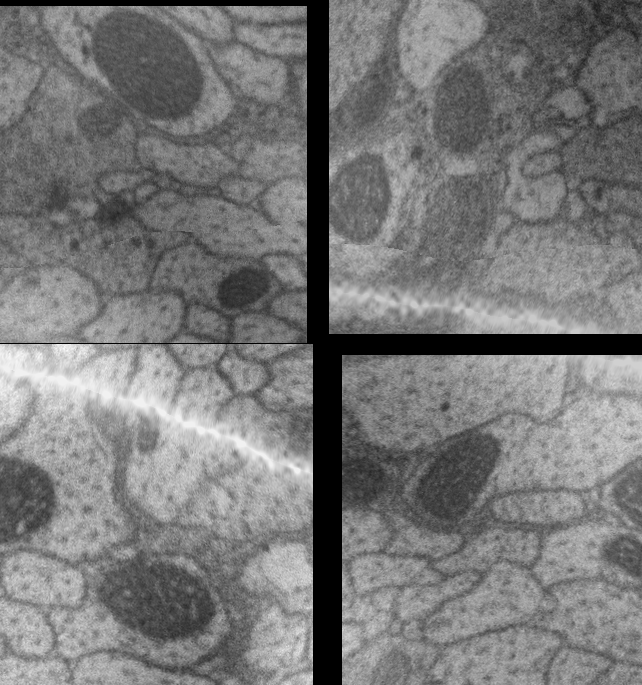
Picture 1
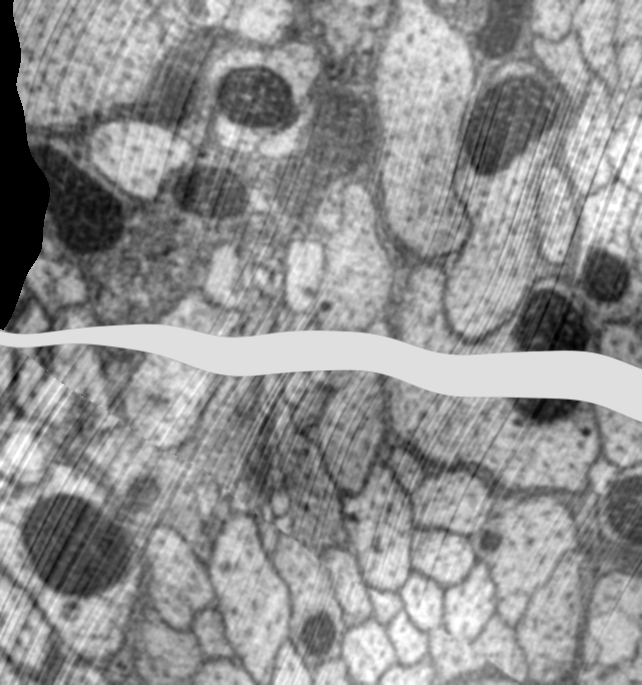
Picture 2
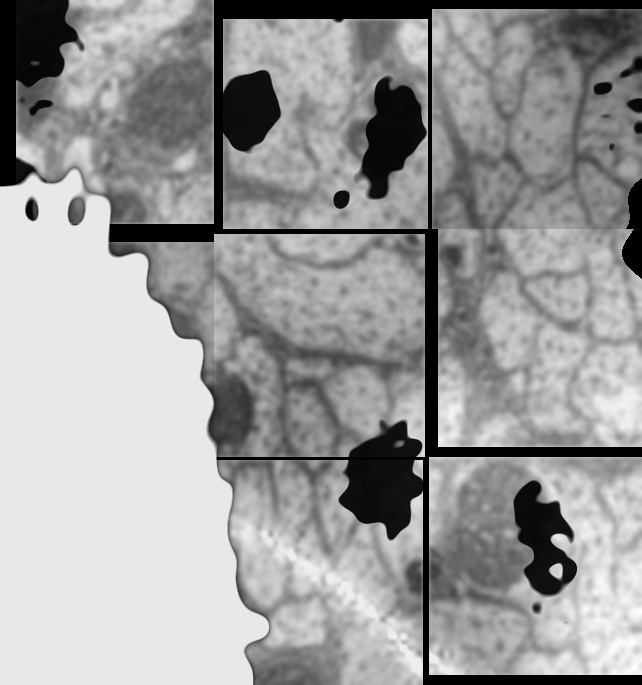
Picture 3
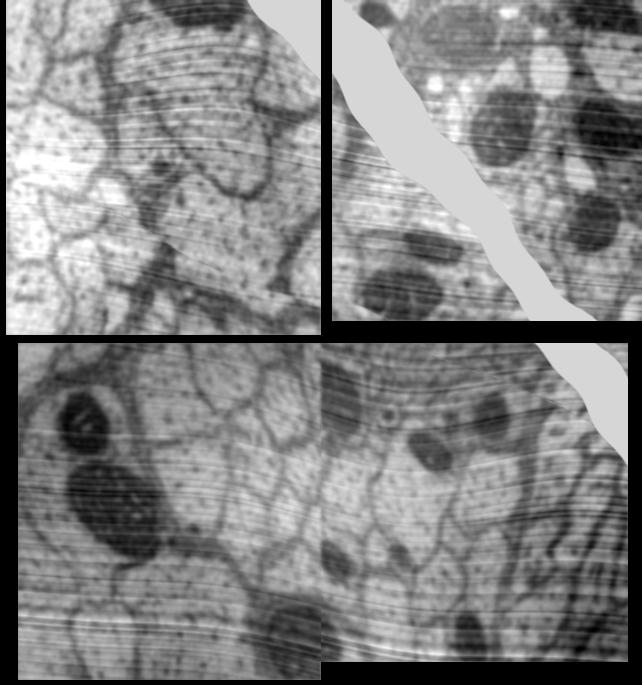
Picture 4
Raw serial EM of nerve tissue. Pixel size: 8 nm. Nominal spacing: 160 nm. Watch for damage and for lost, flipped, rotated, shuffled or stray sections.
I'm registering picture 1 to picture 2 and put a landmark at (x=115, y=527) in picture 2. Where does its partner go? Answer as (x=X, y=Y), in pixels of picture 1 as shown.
(x=125, y=97)

